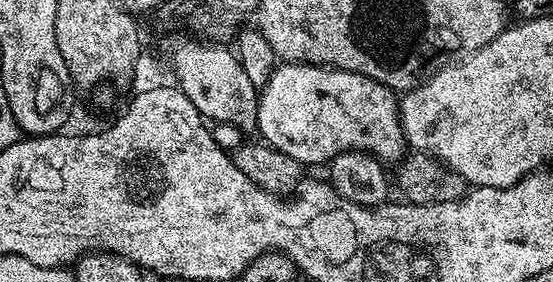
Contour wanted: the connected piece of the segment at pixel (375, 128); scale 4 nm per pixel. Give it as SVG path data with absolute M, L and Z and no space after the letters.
M282 62L274 68L265 87L259 91L257 131L260 138L269 146L287 153L287 157L299 161L302 165L325 165L344 151L366 151L368 155L380 159L382 164L393 165L407 151L405 134L401 131L398 92L392 91L390 87L371 77L363 77L350 71L339 71L335 67L322 67L316 63Z

